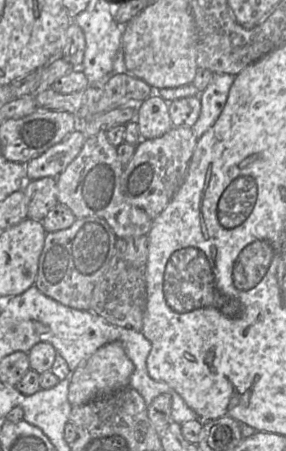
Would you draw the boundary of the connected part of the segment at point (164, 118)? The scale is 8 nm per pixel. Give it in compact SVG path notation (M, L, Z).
M154 92L138 105L135 121L142 139L153 139L164 135L173 127L169 102Z

